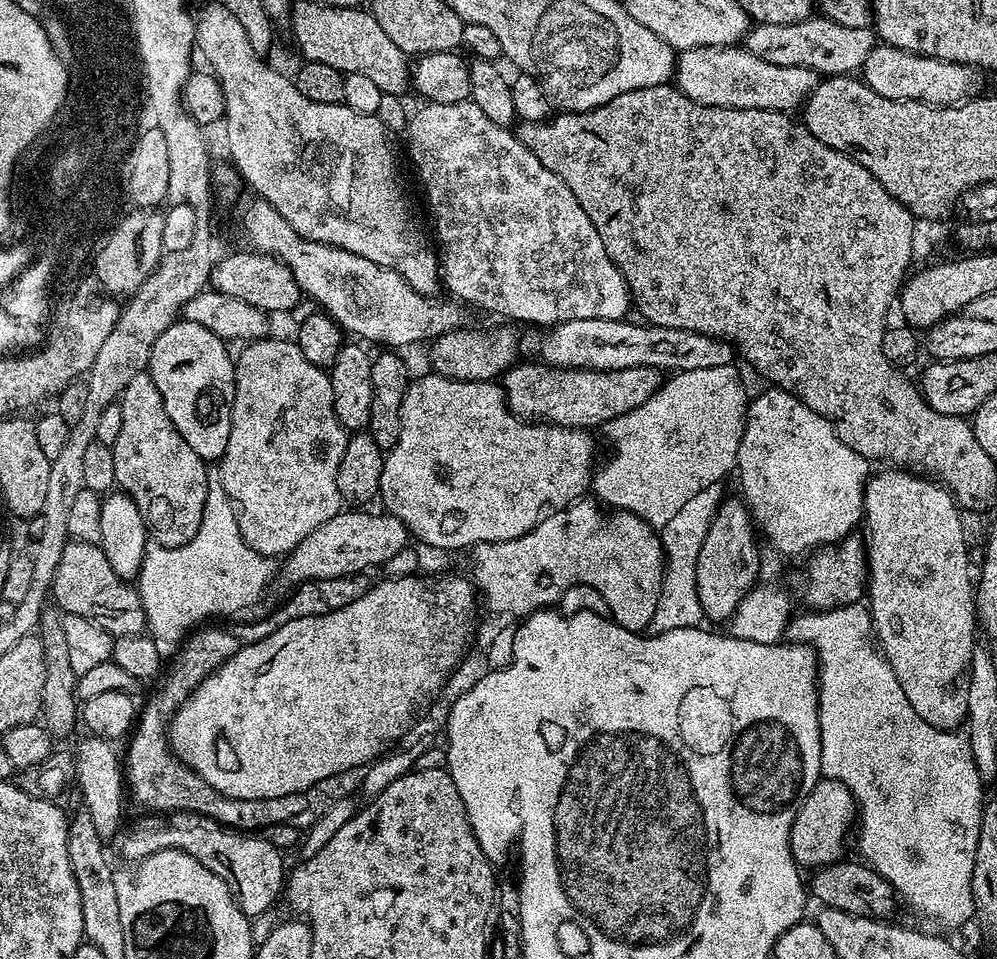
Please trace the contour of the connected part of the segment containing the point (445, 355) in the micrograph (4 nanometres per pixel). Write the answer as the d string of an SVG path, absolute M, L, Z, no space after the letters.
M461 326L450 330L446 334L437 336L431 341L428 356L432 359L431 371L438 376L454 378L455 380L491 380L503 377L504 373L517 363L520 352L520 340L516 337L516 332L512 328L488 328L483 332L480 328L467 328Z

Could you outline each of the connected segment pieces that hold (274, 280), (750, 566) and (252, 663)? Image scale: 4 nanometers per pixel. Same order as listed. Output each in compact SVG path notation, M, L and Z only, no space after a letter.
M255 250L247 251L234 252L230 256L221 255L212 271L211 287L222 294L230 294L230 298L250 302L250 306L261 308L269 314L290 311L302 300L294 274L276 256L267 256L264 252Z
M725 498L720 503L720 508L713 514L713 521L710 522L709 533L706 540L702 542L701 553L697 558L697 590L698 598L701 599L701 610L703 615L709 620L727 621L735 614L736 607L753 588L758 584L758 579L762 572L762 559L760 552L756 549L756 536L754 531L754 517L745 501L737 498Z
M420 574L384 578L381 584L373 583L362 598L350 602L349 605L333 608L322 616L298 618L294 622L286 622L286 626L274 630L274 634L270 634L269 637L257 639L256 644L245 643L220 668L209 674L194 689L188 700L177 709L170 727L170 744L174 749L175 757L181 763L188 765L223 796L243 800L282 798L282 794L308 792L331 775L340 774L352 767L372 764L385 755L400 737L406 735L421 713L432 704L472 644L470 642L472 631L476 628L478 592L473 581L467 575L464 576L444 576L433 588L428 588L427 582L420 577Z

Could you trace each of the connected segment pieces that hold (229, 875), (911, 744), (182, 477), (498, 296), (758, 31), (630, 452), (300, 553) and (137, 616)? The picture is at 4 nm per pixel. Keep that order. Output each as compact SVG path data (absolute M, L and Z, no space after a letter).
M169 812L167 814L144 814L132 824L132 829L128 833L125 831L124 848L135 858L147 858L158 850L167 848L177 848L202 862L206 870L218 874L222 882L232 891L236 898L236 904L249 918L260 918L265 915L264 912L276 899L281 899L282 893L286 888L286 867L284 868L285 858L282 852L266 842L258 834L249 834L239 831L235 828L228 828L225 824L220 824L214 818L203 816L194 812Z
M854 603L848 605L838 605L834 608L825 608L823 610L805 610L801 616L793 615L788 624L788 629L786 631L786 636L789 641L806 644L812 647L816 651L816 658L819 661L818 664L818 691L820 693L820 770L821 773L829 780L841 780L847 788L852 791L852 796L856 800L858 812L858 825L860 824L860 852L862 855L863 863L867 864L868 867L873 868L878 874L882 874L882 878L886 878L886 882L890 882L890 886L896 891L897 897L901 901L904 900L908 903L908 908L917 916L920 920L925 920L928 925L936 930L944 930L940 928L960 928L969 919L973 919L976 903L974 898L968 900L968 876L974 878L974 858L976 857L976 851L978 850L978 838L980 837L980 830L978 827L978 804L976 808L976 792L972 789L972 780L974 781L974 769L972 766L972 751L970 750L970 742L968 741L967 735L961 734L956 730L949 730L947 728L935 728L930 726L930 722L926 722L922 718L918 718L918 714L914 710L914 706L910 706L910 698L906 698L906 694L902 690L902 686L898 682L898 678L894 674L894 670L890 667L887 660L884 659L883 655L878 651L877 645L873 643L870 639L870 633L872 632L872 613L863 603Z
M148 371L134 374L130 382L126 382L124 392L118 401L122 410L122 431L110 445L114 454L114 478L116 488L128 495L138 506L144 524L148 527L151 539L162 547L178 547L194 534L198 534L198 526L202 526L206 494L208 493L209 465L186 446L186 438L174 430L174 422L170 422L170 414L166 414L166 406L162 402L162 394L158 394L158 386L154 386L154 378Z
M471 99L457 104L425 103L423 107L417 112L415 109L408 121L406 129L408 156L412 159L413 166L416 167L416 176L420 179L421 186L424 187L424 196L428 199L428 212L436 219L434 236L438 241L443 287L449 288L453 292L451 295L457 301L469 300L470 303L477 304L478 307L485 308L488 312L497 312L500 316L509 316L510 319L521 320L524 324L551 326L582 318L625 319L629 315L628 308L630 309L630 293L626 278L620 273L620 268L614 266L610 254L606 254L606 246L602 246L602 238L598 238L598 230L594 230L594 222L590 222L586 210L582 210L570 186L566 186L566 182L562 182L558 174L546 170L546 166L542 166L542 162L538 162L538 158L534 158L530 149L509 129L494 126L494 122L490 122L490 118L486 118L486 114L482 114L482 110L478 110L478 106L472 103Z
M823 18L793 24L756 24L749 27L742 41L743 47L762 58L762 62L774 62L774 66L802 66L824 78L859 73L877 43L878 37L871 27L838 26L838 22Z
M727 364L673 373L646 402L608 420L604 431L613 452L593 475L593 495L607 507L632 512L660 530L695 494L710 484L722 482L724 476L735 469L750 403L749 393L746 394L736 367Z
M341 510L330 522L322 522L314 534L306 534L294 550L283 557L284 580L288 586L299 586L305 582L319 582L322 579L342 578L353 576L356 573L367 573L371 564L383 566L394 558L394 554L405 551L409 547L410 533L402 521L391 514L380 512L368 512L372 510Z
M69 539L56 567L50 596L61 612L90 618L105 628L113 638L138 636L145 631L142 598L137 592L137 585L114 574L114 566L110 566L99 544Z

